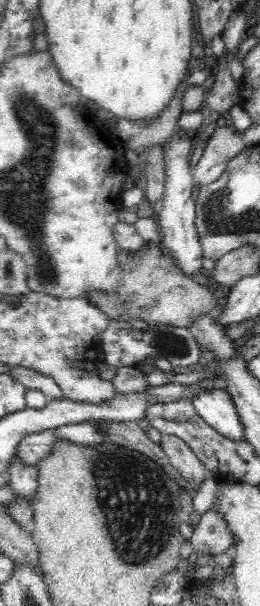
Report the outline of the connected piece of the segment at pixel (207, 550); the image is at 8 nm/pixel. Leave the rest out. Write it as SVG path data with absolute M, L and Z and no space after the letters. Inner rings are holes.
M215 506L201 515L199 524L193 531L191 546L197 556L209 556L213 560L218 554L229 552L233 546L233 533L227 529L225 521L217 513Z

